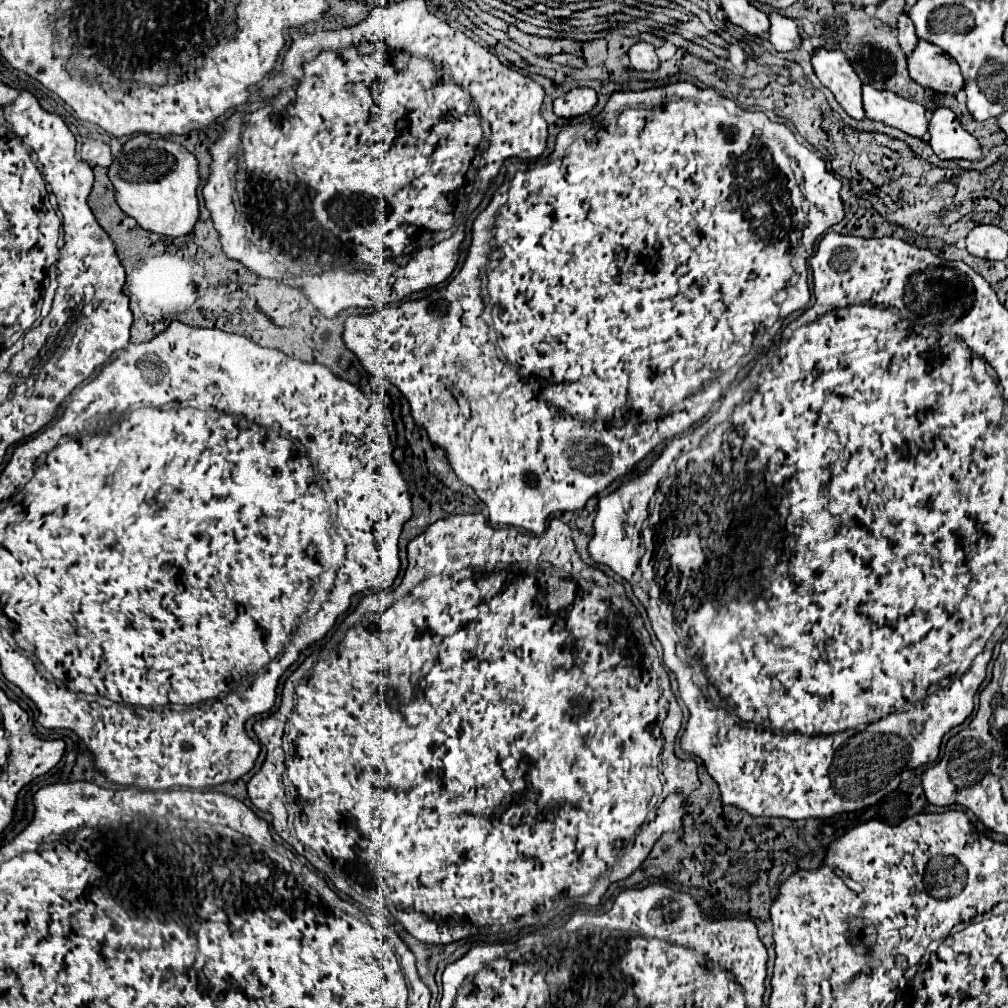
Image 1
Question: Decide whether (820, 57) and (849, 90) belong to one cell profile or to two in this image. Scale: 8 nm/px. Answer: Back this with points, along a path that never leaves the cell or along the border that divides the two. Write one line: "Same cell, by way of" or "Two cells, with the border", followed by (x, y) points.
Same cell, by way of (836, 71)

